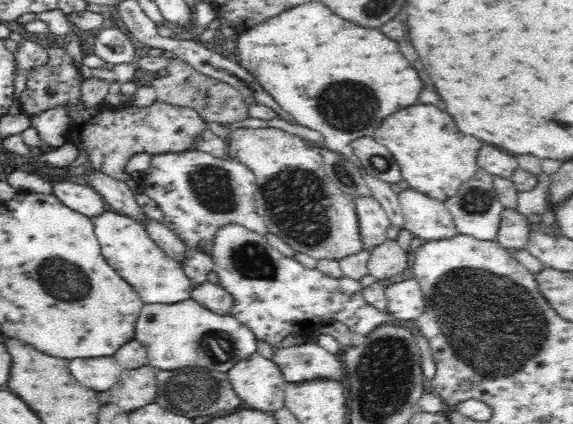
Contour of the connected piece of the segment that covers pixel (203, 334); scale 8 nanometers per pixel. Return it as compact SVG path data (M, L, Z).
M196 300L170 306L142 306L134 332L134 338L146 348L148 364L168 372L184 366L198 366L224 374L254 354L258 344L258 337L238 317L216 314Z

